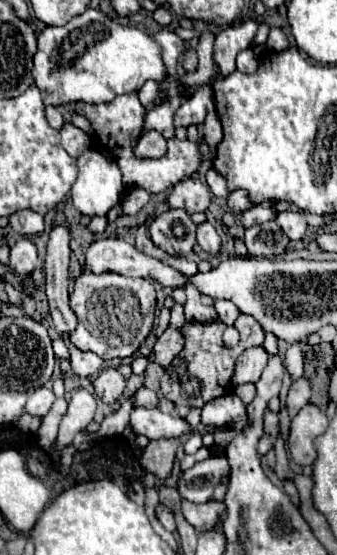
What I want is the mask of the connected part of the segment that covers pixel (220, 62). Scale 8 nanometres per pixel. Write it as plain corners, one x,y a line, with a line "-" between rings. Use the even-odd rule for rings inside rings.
246,20
238,28
226,28
216,36
214,42
214,62
216,70
220,70
220,78
226,78
236,70
238,52
246,50
258,30
256,20

